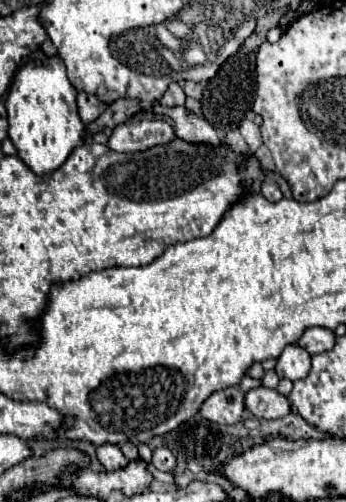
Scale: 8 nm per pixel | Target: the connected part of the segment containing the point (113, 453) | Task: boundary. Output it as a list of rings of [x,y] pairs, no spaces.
[[[99,445],[97,451],[95,451],[95,455],[97,455],[97,461],[99,461],[107,471],[125,467],[125,465],[129,463],[117,445]]]

